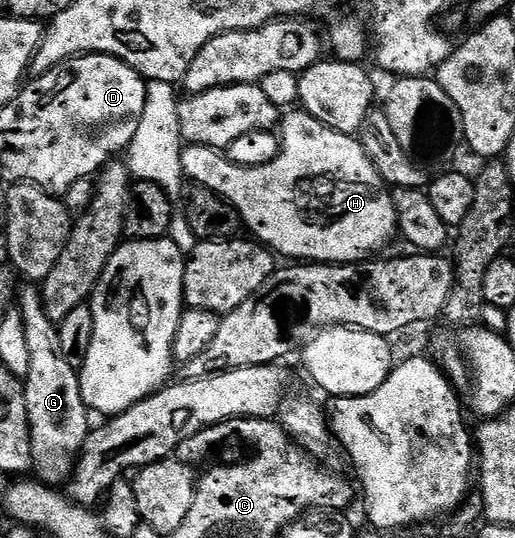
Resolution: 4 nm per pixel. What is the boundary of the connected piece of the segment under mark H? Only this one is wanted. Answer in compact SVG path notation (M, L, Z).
M292 109L283 116L282 122L279 124L278 132L284 138L284 148L277 153L276 159L272 159L269 163L260 163L257 167L243 167L240 163L231 163L227 159L227 154L215 151L212 147L194 147L185 146L182 153L182 169L184 170L185 180L202 185L206 189L210 189L214 193L218 193L226 201L230 201L234 205L234 209L238 209L243 226L253 231L255 238L263 243L265 247L271 249L277 256L283 257L288 261L311 261L313 263L359 263L367 260L373 253L380 253L384 246L398 235L398 226L396 218L395 203L392 200L393 192L390 190L384 178L378 173L378 169L374 169L374 165L370 161L370 157L366 157L364 146L360 144L359 138L343 135L334 129L330 129L326 125L322 125L315 117L309 115L303 109Z

